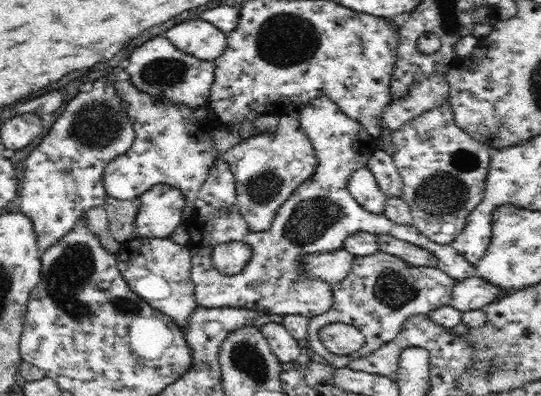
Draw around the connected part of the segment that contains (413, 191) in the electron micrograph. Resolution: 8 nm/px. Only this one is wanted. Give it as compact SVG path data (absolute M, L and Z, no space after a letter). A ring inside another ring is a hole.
M448 99L391 135L392 161L403 180L401 197L409 204L413 226L436 244L450 244L466 227L467 217L483 199L491 162L489 146L459 129Z

